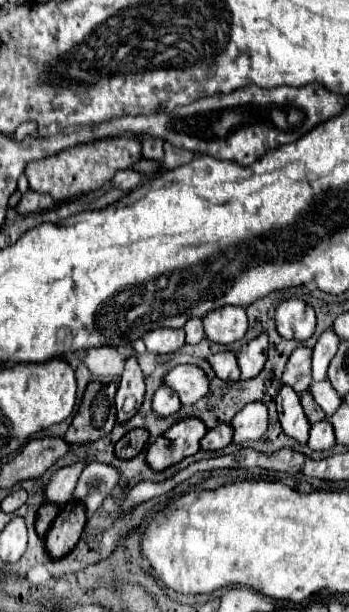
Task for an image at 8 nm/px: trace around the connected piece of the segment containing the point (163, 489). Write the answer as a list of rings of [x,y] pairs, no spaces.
[[[165,480],[165,482],[139,482],[127,494],[127,498],[123,502],[123,508],[129,510],[137,502],[143,502],[143,500],[149,500],[149,498],[155,498],[155,496],[161,496],[161,494],[167,494],[167,492],[169,492],[169,480]]]

